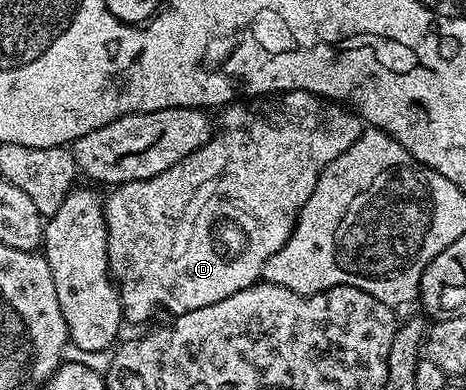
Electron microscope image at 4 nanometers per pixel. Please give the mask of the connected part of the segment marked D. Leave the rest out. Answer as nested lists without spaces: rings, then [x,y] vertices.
[[[283,91],[273,98],[261,100],[258,111],[254,107],[245,107],[245,102],[235,101],[221,108],[219,119],[216,119],[216,130],[211,134],[209,141],[200,149],[196,149],[184,161],[172,165],[172,169],[164,169],[164,173],[156,173],[156,177],[148,177],[131,183],[119,183],[114,191],[104,199],[106,208],[106,228],[108,229],[108,265],[110,277],[118,289],[122,317],[127,324],[146,323],[158,307],[170,311],[171,316],[183,315],[192,309],[204,309],[204,305],[216,305],[216,301],[224,301],[224,297],[232,297],[240,289],[250,287],[262,279],[262,270],[272,257],[286,244],[288,237],[294,232],[294,220],[298,212],[312,197],[312,189],[316,189],[316,181],[320,173],[324,173],[326,166],[336,157],[340,157],[354,144],[364,130],[364,123],[355,112],[347,109],[343,104],[321,99],[307,91]]]

